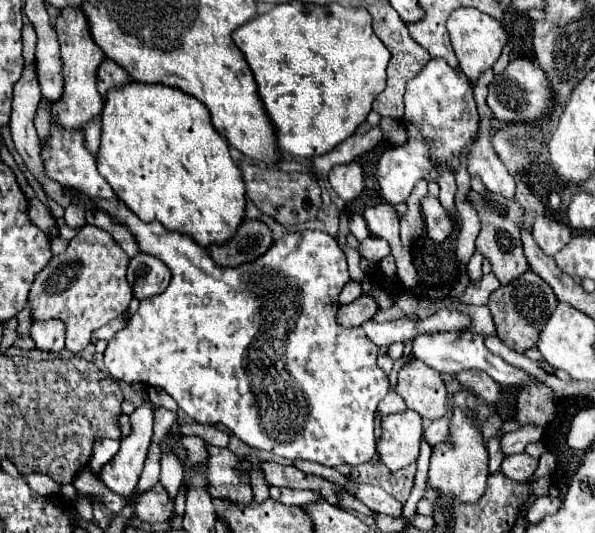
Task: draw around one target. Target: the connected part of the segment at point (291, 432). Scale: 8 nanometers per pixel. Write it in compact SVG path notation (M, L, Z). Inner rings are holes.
M51 123L51 131L49 137L45 141L41 141L41 157L43 157L43 173L49 179L55 179L59 185L63 185L65 189L75 189L81 195L87 195L91 201L95 201L97 209L105 211L111 219L119 221L121 225L125 225L129 229L129 233L135 237L139 251L153 255L157 259L161 259L173 273L171 283L167 287L165 293L157 295L157 297L149 297L145 301L139 303L139 309L131 315L131 319L127 321L127 325L117 331L113 335L113 339L109 341L107 349L105 349L105 367L111 373L111 377L119 379L119 381L127 381L127 383L147 383L151 387L159 387L165 389L179 405L179 409L183 409L191 419L195 419L197 423L207 423L207 425L215 425L221 423L225 425L233 435L237 435L243 443L255 447L255 449L263 449L263 451L271 451L277 457L285 457L285 459L305 459L305 461L313 461L313 463L321 463L325 467L339 467L339 465L359 465L359 463L367 463L375 457L375 411L379 401L387 395L391 383L389 383L389 375L377 367L377 345L371 343L363 331L363 327L355 327L355 329L347 329L347 327L339 327L335 321L335 313L339 307L339 293L341 289L349 283L349 271L347 271L347 261L343 251L339 249L337 241L323 233L323 231L301 231L301 233L289 233L283 239L275 241L269 251L265 255L261 255L259 259L255 259L253 263L245 263L241 267L217 267L211 259L211 255L207 253L207 249L203 249L201 245L197 245L189 235L179 235L175 231L165 229L159 221L151 221L145 223L141 221L111 189L111 185L99 175L97 167L95 167L95 155L91 151L87 151L85 147L85 133L83 131L67 131L65 127L59 127L59 123Z

